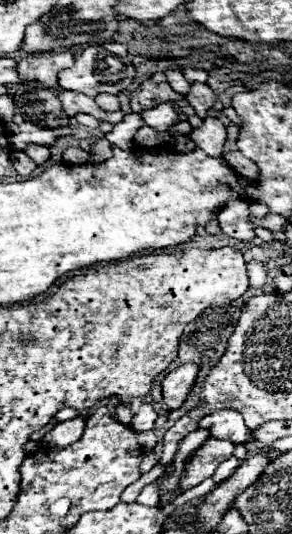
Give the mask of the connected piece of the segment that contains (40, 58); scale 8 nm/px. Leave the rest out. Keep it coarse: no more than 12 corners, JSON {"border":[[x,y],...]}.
{"border":[[70,51],[26,55],[18,61],[20,81],[46,89],[58,71],[74,65]]}

